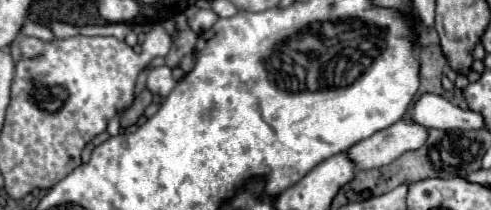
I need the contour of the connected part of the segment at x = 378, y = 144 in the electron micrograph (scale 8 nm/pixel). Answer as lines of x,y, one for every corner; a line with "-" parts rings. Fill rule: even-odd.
403,117
387,129
359,141
349,149
351,159
359,169
383,167
401,157
407,151
423,147
427,141
427,127
415,123
411,117

